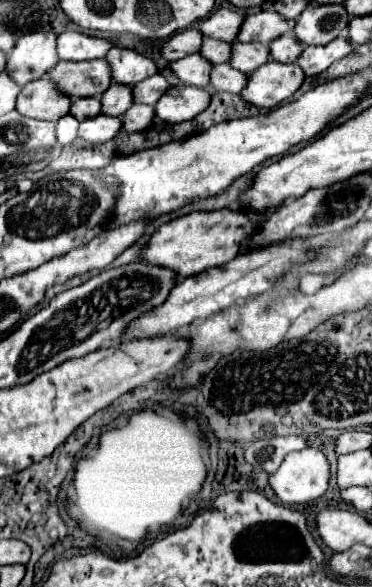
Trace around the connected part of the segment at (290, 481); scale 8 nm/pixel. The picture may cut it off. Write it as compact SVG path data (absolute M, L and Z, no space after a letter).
M306 446L304 450L292 452L284 458L282 466L270 476L270 486L282 500L282 504L304 504L310 502L318 496L322 496L328 490L328 480L330 480L330 462L324 456L320 448Z

